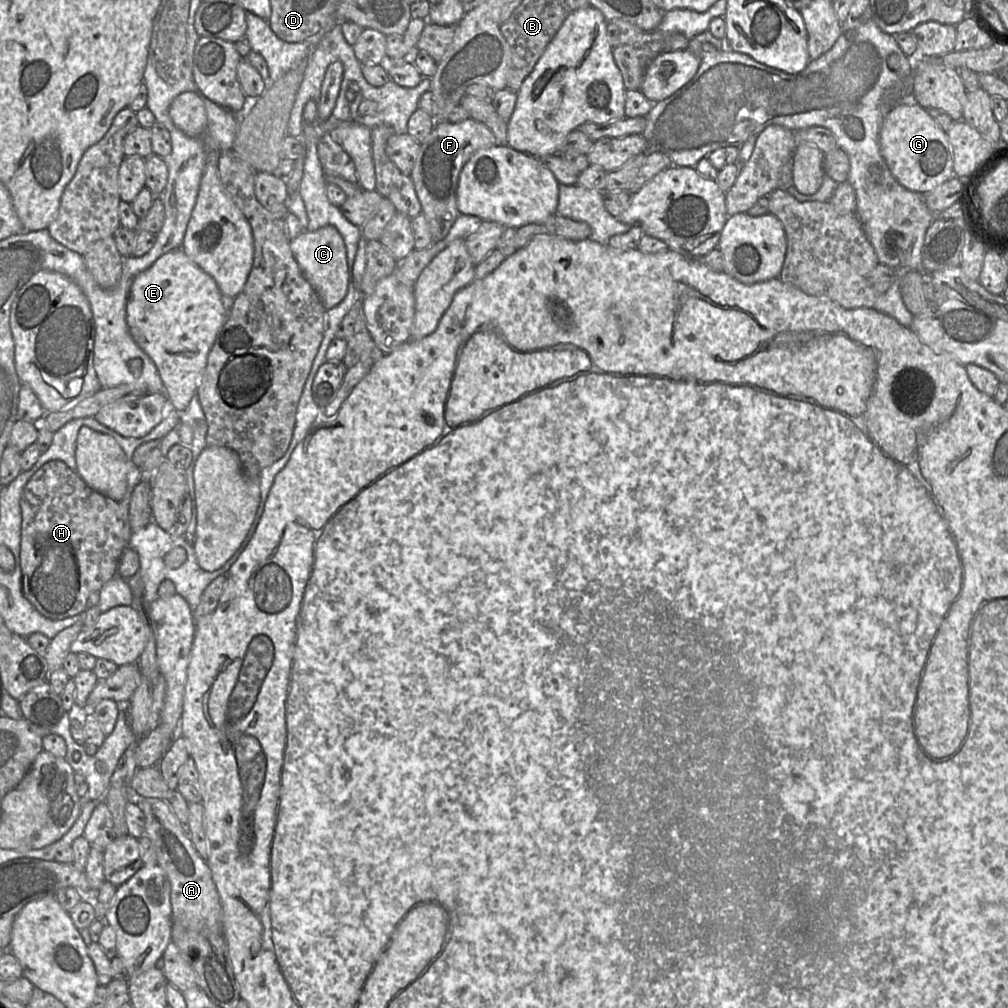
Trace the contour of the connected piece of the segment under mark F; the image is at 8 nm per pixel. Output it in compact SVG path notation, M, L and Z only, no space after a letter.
M471 118L458 123L437 122L431 133L418 141L420 150L410 173L422 213L430 224L433 241L444 239L461 213L457 208L457 188L462 168L478 150L499 145L492 131Z

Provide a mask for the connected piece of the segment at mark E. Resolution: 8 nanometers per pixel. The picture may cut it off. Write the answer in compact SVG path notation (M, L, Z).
M180 248L172 250L146 271L135 277L126 304L126 321L129 332L138 346L153 360L165 386L165 396L174 409L184 410L201 382L208 354L217 334L228 319L233 298L224 296L215 280L203 271Z

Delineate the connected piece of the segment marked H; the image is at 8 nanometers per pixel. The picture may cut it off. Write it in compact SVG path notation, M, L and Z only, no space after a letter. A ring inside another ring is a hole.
M51 460L24 486L20 508L23 595L51 620L82 614L89 595L118 574L119 558L127 547L119 502L91 489L61 460Z

